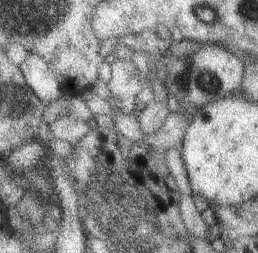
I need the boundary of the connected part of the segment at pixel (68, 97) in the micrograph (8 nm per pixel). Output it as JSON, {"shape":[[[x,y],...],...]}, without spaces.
{"shape":[[[81,93],[66,94],[57,101],[46,104],[44,118],[42,119],[49,126],[53,125],[61,116],[67,116],[72,120],[88,123],[94,119],[87,102],[83,100]]]}

